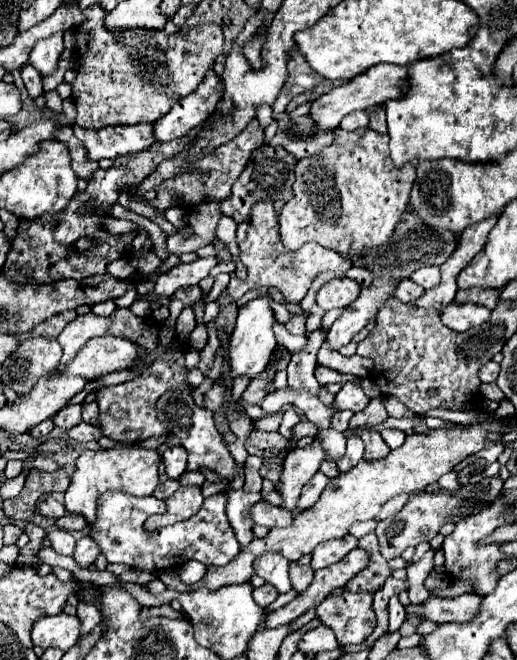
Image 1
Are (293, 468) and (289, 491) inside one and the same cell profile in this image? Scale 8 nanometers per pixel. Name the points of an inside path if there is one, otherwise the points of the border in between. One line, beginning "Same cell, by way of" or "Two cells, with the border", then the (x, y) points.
Same cell, by way of (290, 480)

